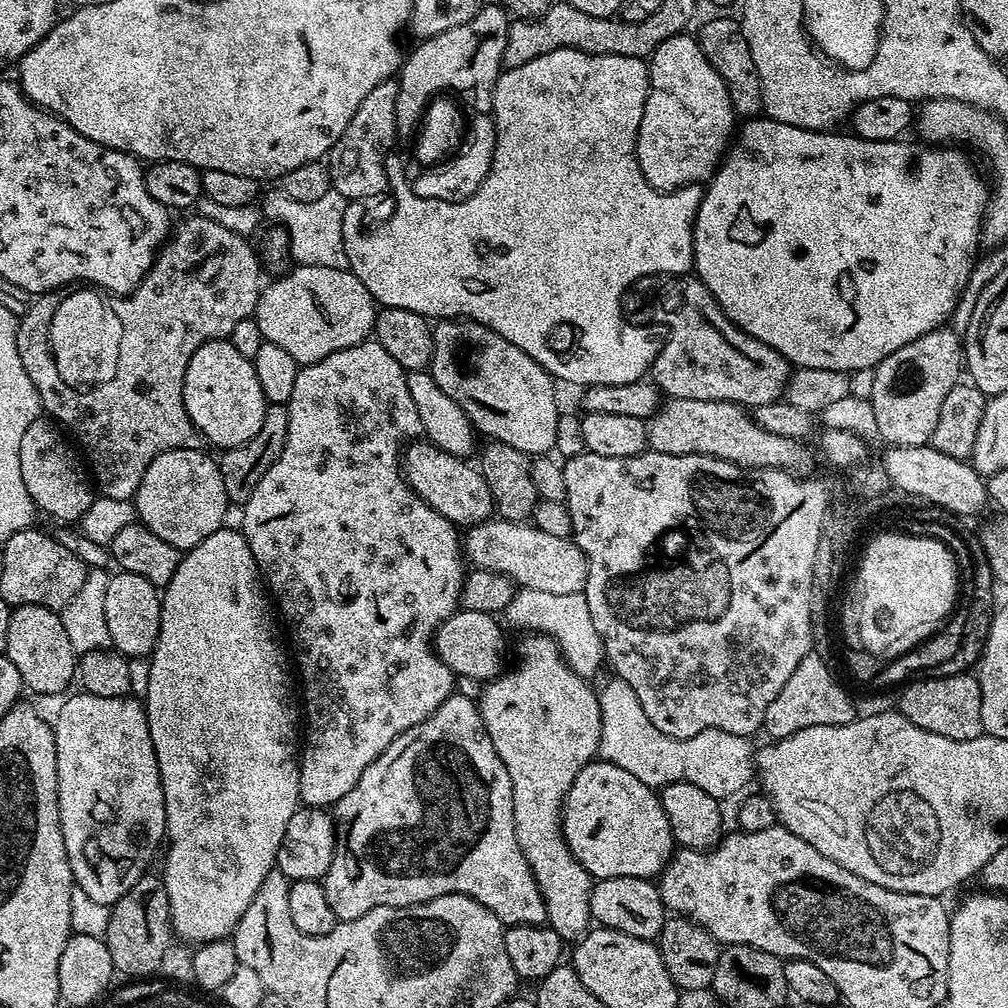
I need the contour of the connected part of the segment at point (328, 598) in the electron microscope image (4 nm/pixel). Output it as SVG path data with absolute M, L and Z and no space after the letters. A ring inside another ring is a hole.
M369 338L363 340L361 344L350 346L346 350L338 350L334 354L330 354L326 358L322 358L313 364L305 364L300 368L298 378L294 378L294 394L290 394L288 399L288 413L290 414L290 430L286 434L286 446L282 450L282 454L278 458L278 462L274 462L274 466L270 466L270 470L266 470L266 474L262 474L262 482L258 482L258 486L254 486L254 494L250 494L250 498L242 505L244 512L244 525L242 531L246 542L250 546L250 550L256 559L257 569L266 581L267 587L272 587L271 595L274 597L274 604L280 607L280 612L284 615L284 620L288 623L288 632L292 635L292 644L296 647L296 664L300 667L300 680L304 683L304 704L302 700L302 720L308 725L302 728L302 751L298 756L300 766L300 798L305 805L314 808L327 809L334 806L346 794L350 794L350 790L354 790L354 786L358 782L358 778L362 778L362 770L366 770L366 766L370 766L370 762L374 762L374 758L378 758L382 754L382 750L386 750L394 742L394 738L398 738L406 730L410 730L418 722L422 722L430 714L434 714L434 710L438 710L438 706L442 706L442 702L446 702L448 696L453 695L452 688L458 683L457 677L446 666L446 662L442 662L442 658L436 653L434 647L434 637L436 631L440 629L440 625L448 620L453 612L457 611L460 604L460 591L464 585L466 575L466 556L462 551L462 536L458 531L457 525L449 522L445 516L438 514L428 503L411 488L404 479L402 471L402 453L407 445L419 441L424 436L424 427L422 426L422 418L418 418L418 409L414 407L414 398L410 398L410 386L408 385L408 373L404 371L402 366L398 366L398 362L394 362L394 358L390 358L390 354L386 354L386 350L382 350L382 346L376 343L375 339Z

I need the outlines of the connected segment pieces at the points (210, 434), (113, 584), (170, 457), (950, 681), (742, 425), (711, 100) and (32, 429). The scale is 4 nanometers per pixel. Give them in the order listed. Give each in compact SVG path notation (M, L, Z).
M227 339L206 342L190 358L184 379L184 405L186 414L190 414L201 437L207 443L209 440L210 443L217 444L217 449L223 450L238 446L242 442L250 442L250 438L258 434L269 403L262 394L262 385L258 382L258 374L254 370L251 359L243 357Z
M117 571L109 575L105 602L106 627L109 630L111 647L121 656L151 657L152 651L156 648L160 629L161 599L158 589L150 582L146 582L146 578L138 578L138 574Z
M171 448L160 452L146 466L146 474L142 474L142 482L134 497L134 507L139 523L145 524L158 538L166 538L175 548L187 550L198 546L210 534L214 534L225 523L224 515L230 509L230 501L226 494L226 486L222 486L222 474L219 463L212 460L200 448Z
M975 675L920 678L909 683L904 690L900 696L898 711L907 720L914 722L914 726L922 726L922 730L930 730L934 734L942 734L955 740L973 740L985 735L982 726L982 690Z
M665 399L648 425L648 448L675 456L713 456L740 464L744 468L782 468L796 470L807 458L801 441L762 430L747 407L725 400Z
M688 35L666 38L647 61L648 97L638 126L636 157L646 182L662 192L707 181L720 167L734 136L734 113L726 82L706 62L699 39Z
M48 418L30 422L26 434L22 434L22 482L26 482L26 490L39 511L41 508L46 515L60 520L56 522L76 522L92 505L94 488L82 464L80 469L75 454L68 449L68 444L60 437L59 431L61 432L61 429Z

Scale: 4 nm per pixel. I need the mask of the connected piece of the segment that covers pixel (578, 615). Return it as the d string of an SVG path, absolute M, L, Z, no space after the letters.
M519 587L504 613L504 618L512 625L524 628L523 631L547 635L555 640L564 660L584 679L593 679L592 676L596 675L601 664L603 666L605 663L604 643L595 629L590 608L581 592L553 594L544 590Z

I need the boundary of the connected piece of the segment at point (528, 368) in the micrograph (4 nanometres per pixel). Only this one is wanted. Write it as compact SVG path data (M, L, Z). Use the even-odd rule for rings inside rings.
M467 318L441 320L432 329L432 362L430 371L434 382L446 390L462 406L477 433L488 435L492 440L514 446L514 450L527 452L535 458L551 453L556 447L556 431L561 409L556 408L554 377L530 354L518 350L514 342L506 342L502 334L490 330L485 324L478 324Z

